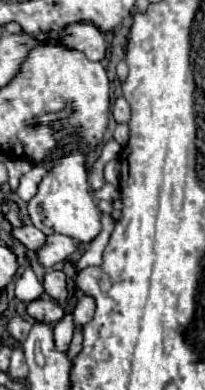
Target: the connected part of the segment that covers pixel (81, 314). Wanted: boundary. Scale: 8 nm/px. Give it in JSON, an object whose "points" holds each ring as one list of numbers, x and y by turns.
{"points":[[82,296,80,302,74,308,74,322,76,324,86,324,92,318,92,314,94,314,94,306,96,304,94,304,92,296]]}

